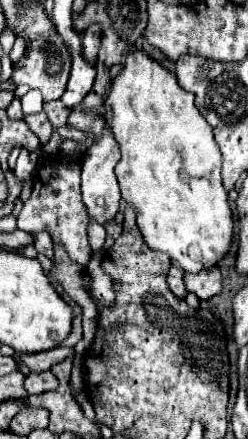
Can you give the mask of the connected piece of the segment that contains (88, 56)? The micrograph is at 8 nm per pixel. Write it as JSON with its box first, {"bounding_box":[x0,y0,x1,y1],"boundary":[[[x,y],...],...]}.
{"bounding_box":[83,25,99,65],"boundary":[[[91,25],[85,33],[83,33],[83,57],[89,65],[95,65],[97,63],[97,53],[99,53],[99,33],[97,33],[97,25]]]}

